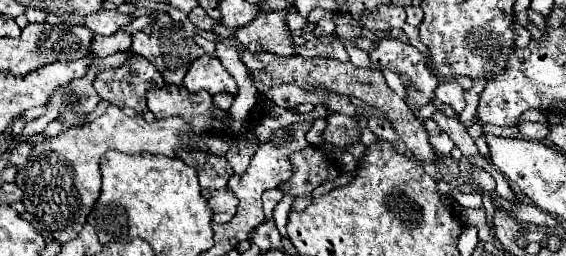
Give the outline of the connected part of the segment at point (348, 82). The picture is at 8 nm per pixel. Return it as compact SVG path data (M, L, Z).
M258 50L254 56L264 64L262 70L252 70L250 72L256 82L260 82L264 86L280 86L280 84L296 84L296 86L304 86L304 88L324 86L324 88L328 88L332 92L360 98L362 102L382 110L388 116L388 120L390 120L392 128L396 130L396 134L402 138L406 148L416 154L418 160L430 162L434 158L434 152L430 148L424 124L412 114L412 110L408 110L408 104L402 98L398 98L394 94L394 90L388 88L388 84L386 84L380 70L356 68L352 62L340 62L340 60L330 60L330 58L310 58L310 60L306 60L302 56L284 58L284 56L276 56L276 54L266 54L264 50Z

